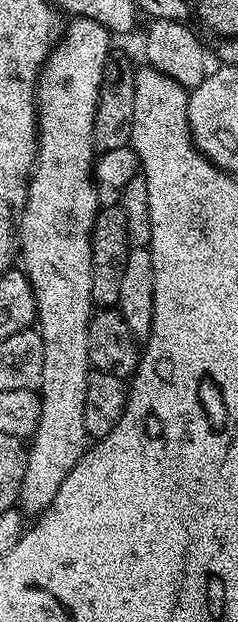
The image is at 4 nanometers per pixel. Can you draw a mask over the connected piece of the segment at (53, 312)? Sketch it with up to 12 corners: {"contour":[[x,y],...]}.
{"contour":[[66,25],[39,71],[17,252],[45,346],[17,501],[89,440],[95,111],[113,36]]}

